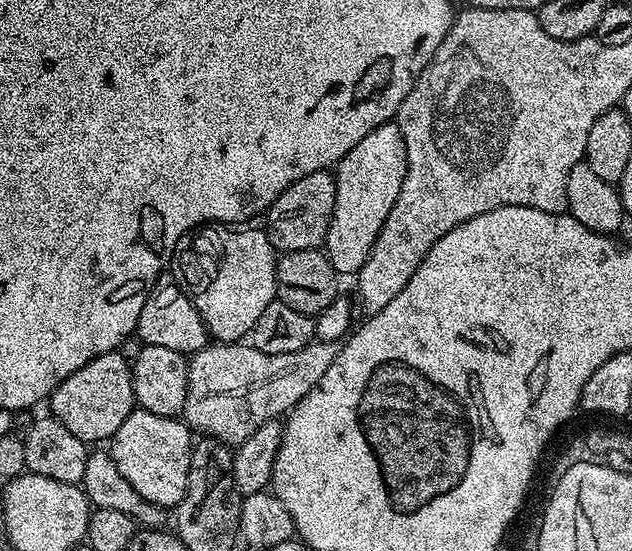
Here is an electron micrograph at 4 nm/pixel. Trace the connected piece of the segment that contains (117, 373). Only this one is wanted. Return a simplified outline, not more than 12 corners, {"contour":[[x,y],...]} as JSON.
{"contour":[[108,350],[59,380],[49,411],[109,441],[136,405],[132,364]]}

